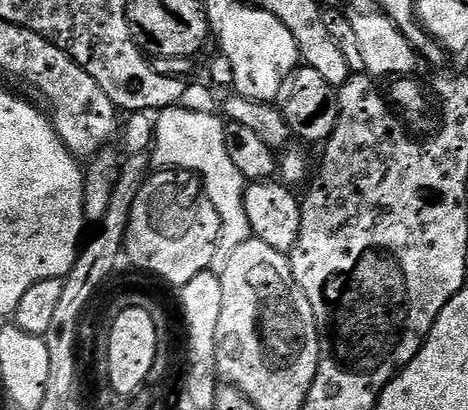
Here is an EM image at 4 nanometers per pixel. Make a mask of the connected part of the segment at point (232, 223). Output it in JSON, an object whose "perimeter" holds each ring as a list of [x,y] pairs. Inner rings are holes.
{"perimeter":[[[189,84],[184,90],[182,105],[183,107],[159,110],[150,161],[157,170],[186,169],[199,176],[208,198],[214,203],[220,216],[219,252],[227,255],[234,251],[234,247],[238,247],[238,243],[246,243],[254,235],[244,206],[246,182],[240,174],[240,168],[234,163],[232,152],[228,150],[225,122],[212,113],[200,113],[212,105],[207,91],[198,85]]]}

